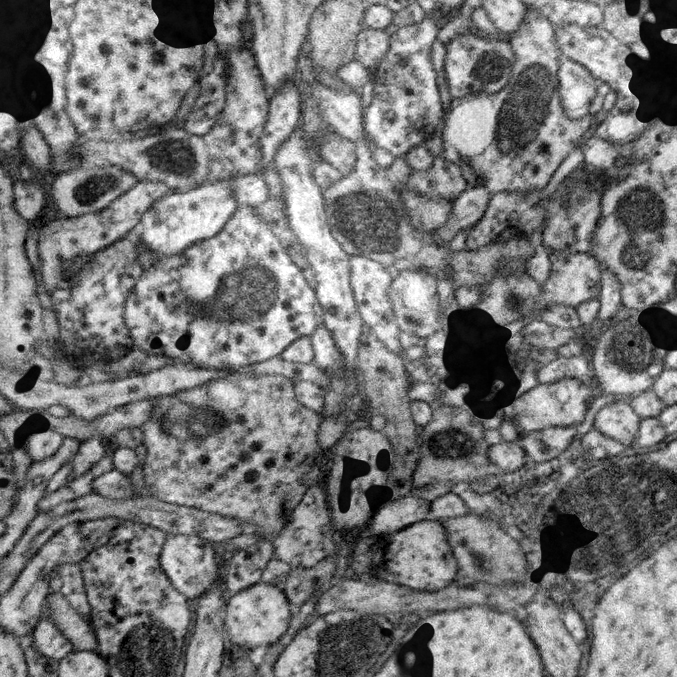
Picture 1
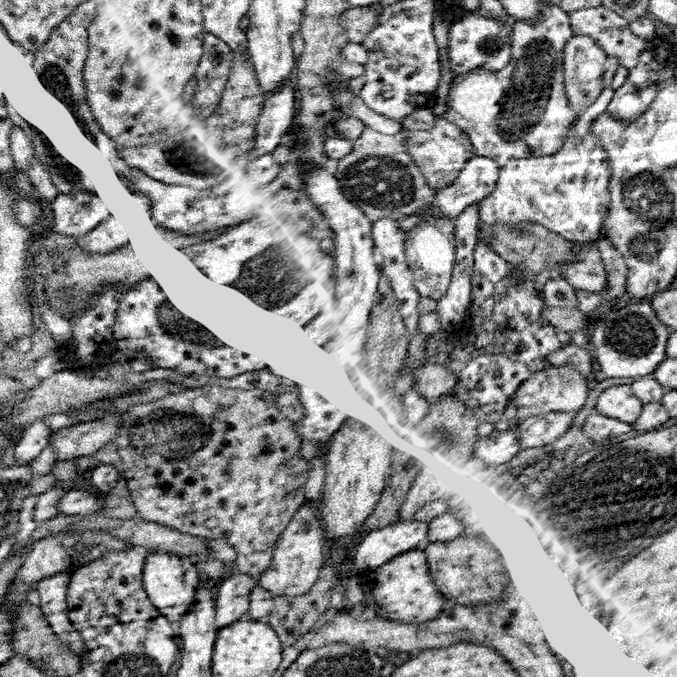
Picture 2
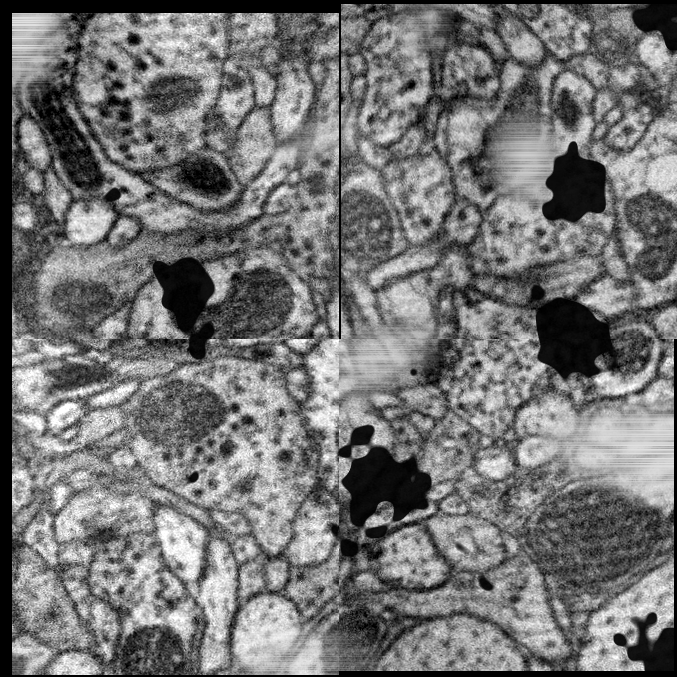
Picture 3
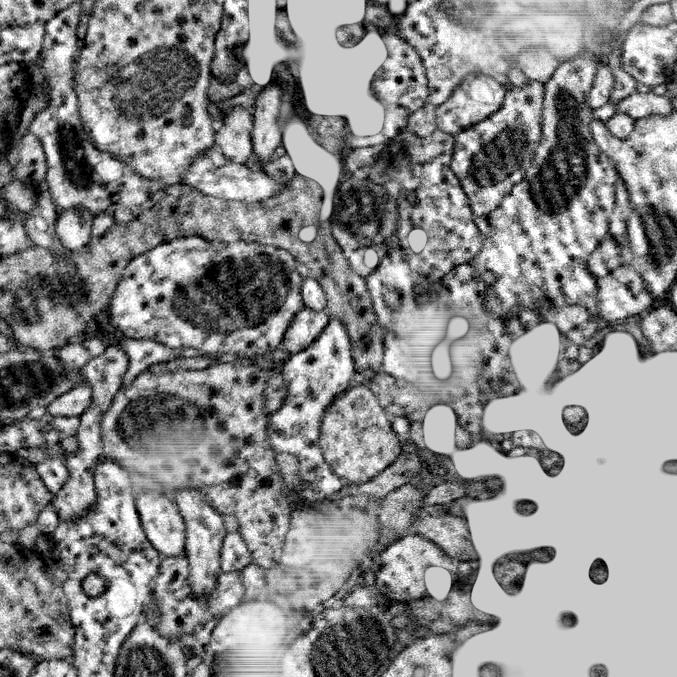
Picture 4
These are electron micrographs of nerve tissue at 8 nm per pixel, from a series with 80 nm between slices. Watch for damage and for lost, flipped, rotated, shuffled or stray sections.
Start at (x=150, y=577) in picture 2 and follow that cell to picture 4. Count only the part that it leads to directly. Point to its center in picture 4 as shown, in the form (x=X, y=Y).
(x=161, y=519)

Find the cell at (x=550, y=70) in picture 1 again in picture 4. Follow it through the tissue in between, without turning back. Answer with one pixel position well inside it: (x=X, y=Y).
(x=491, y=157)

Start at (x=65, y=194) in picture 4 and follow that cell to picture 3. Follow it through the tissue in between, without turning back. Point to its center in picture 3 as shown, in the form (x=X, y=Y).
(x=46, y=94)

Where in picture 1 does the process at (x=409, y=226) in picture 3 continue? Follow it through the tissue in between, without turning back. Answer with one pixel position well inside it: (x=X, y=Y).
(x=445, y=180)

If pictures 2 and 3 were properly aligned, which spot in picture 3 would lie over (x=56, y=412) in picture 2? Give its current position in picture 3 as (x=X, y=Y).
(x=75, y=396)

